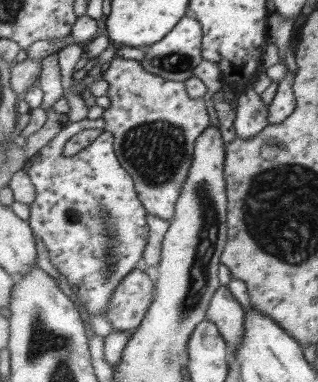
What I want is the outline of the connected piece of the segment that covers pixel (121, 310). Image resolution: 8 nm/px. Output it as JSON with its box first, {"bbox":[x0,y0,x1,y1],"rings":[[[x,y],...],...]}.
{"bbox":[105,269,156,332],"rings":[[[141,269],[134,270],[113,293],[112,303],[105,314],[107,319],[119,332],[139,327],[154,302],[153,292],[156,291],[155,280]]]}

